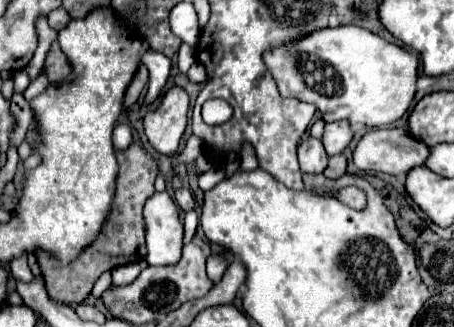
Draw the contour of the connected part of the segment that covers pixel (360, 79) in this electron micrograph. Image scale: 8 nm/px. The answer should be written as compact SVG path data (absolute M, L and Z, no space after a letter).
M358 26L316 30L298 42L266 50L264 62L282 96L314 104L326 122L348 120L370 128L390 124L406 114L416 92L418 58Z

